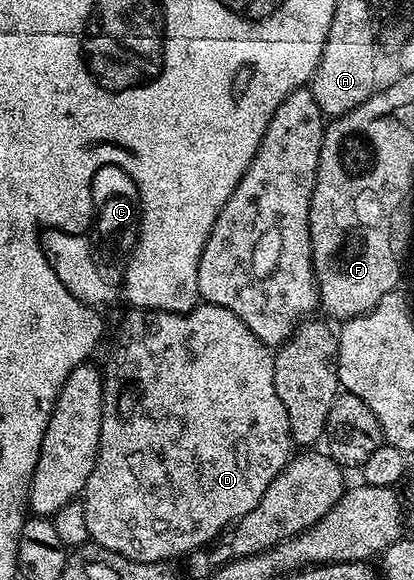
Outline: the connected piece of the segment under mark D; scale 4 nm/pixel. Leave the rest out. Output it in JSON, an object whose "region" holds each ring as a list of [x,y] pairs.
{"region":[[[198,304],[185,314],[173,314],[170,310],[133,308],[121,322],[113,347],[109,350],[109,363],[103,366],[103,412],[101,413],[101,435],[97,449],[97,463],[91,468],[91,476],[85,485],[83,501],[87,512],[87,532],[90,539],[103,548],[117,552],[129,560],[139,562],[165,562],[173,560],[176,554],[185,554],[204,542],[209,542],[225,525],[235,524],[267,492],[267,484],[279,476],[279,472],[289,463],[291,439],[287,408],[275,392],[275,372],[273,371],[274,351],[257,339],[255,332],[227,308],[208,304]]]}

